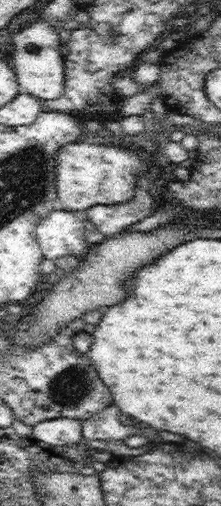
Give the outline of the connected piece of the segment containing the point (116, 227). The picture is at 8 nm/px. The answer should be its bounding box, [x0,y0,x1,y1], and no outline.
[82,186,153,237]

